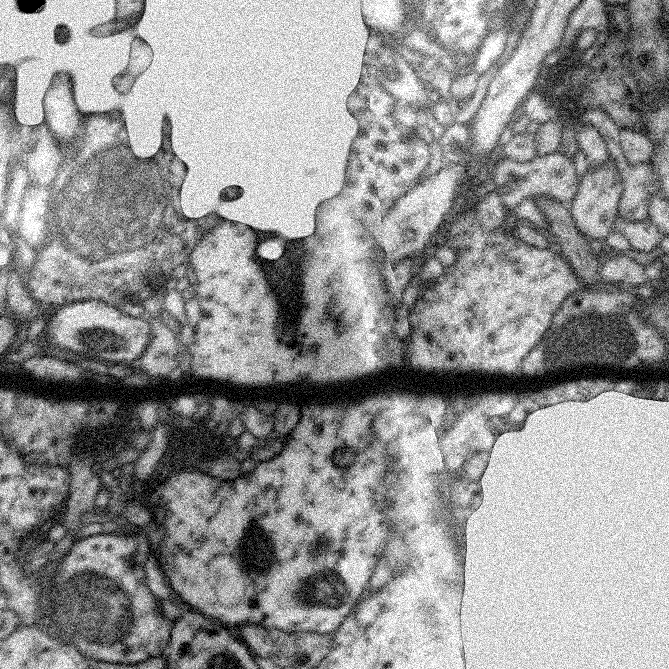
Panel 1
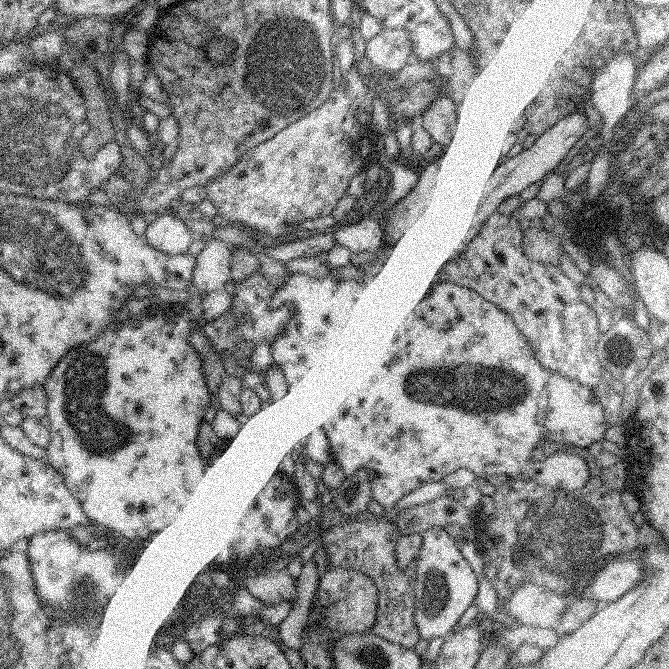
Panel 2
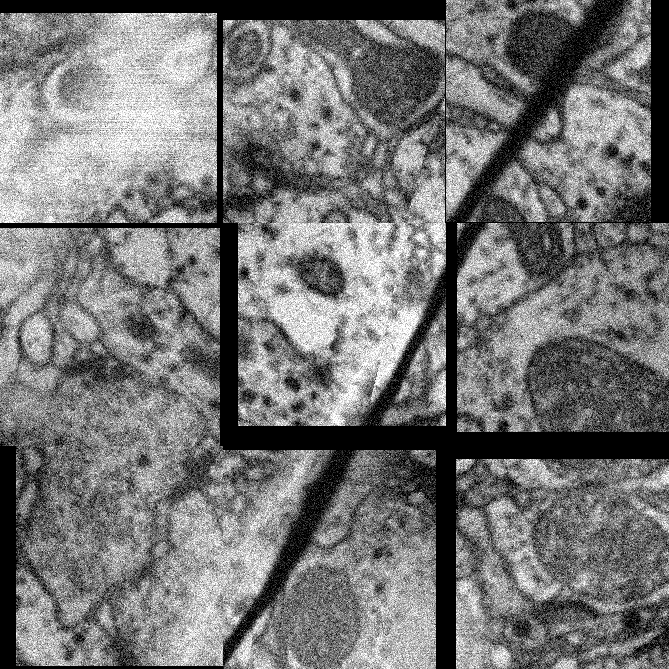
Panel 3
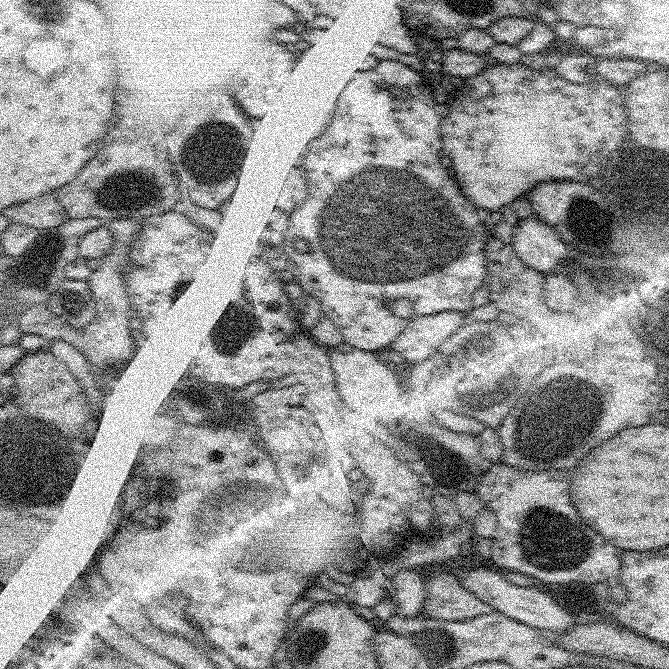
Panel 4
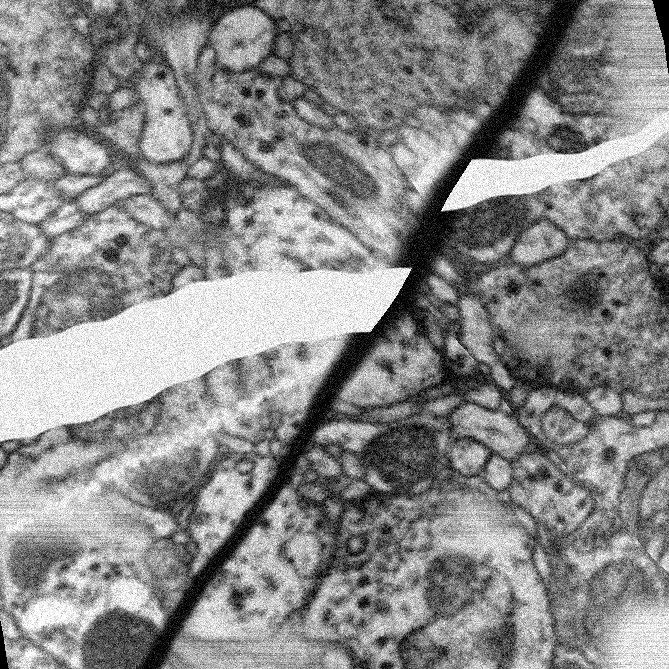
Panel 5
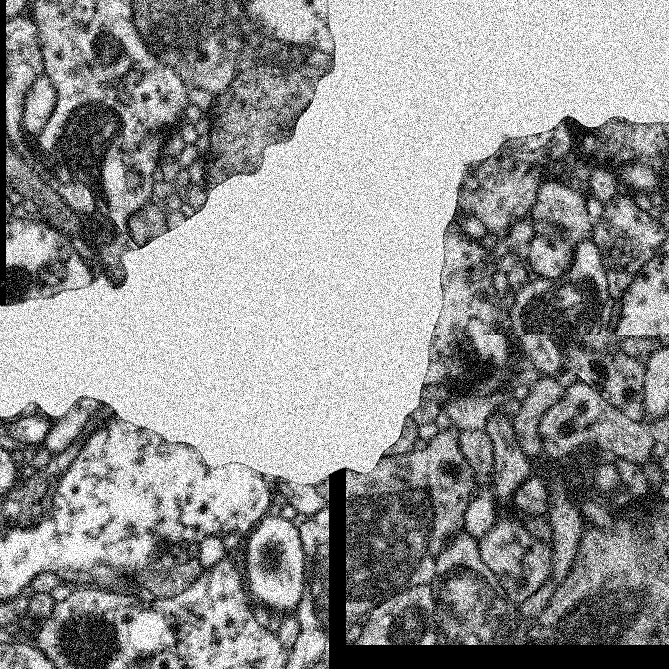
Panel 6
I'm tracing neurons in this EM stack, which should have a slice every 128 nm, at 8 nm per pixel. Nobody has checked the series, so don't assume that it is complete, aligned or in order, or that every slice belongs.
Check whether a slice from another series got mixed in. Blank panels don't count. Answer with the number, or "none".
4

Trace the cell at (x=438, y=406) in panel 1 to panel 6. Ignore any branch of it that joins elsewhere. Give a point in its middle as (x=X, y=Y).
(x=550, y=257)

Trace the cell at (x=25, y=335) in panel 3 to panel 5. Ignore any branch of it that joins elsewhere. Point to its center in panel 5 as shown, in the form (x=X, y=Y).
(x=244, y=38)

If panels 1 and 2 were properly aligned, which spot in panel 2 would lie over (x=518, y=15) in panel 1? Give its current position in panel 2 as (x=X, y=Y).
(x=626, y=120)

